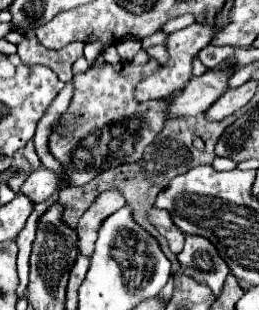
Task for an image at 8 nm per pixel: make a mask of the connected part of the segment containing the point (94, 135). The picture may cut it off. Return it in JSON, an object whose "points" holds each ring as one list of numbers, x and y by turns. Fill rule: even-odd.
{"points":[[150,58,144,66,134,66,130,62,106,64,104,68,90,68,84,74,74,76,76,92,70,102,70,114,82,114,72,120,72,128,66,134,54,138,52,156,60,160,66,174,70,174,72,186,82,186,96,178,106,168,114,168,128,162,138,162,144,148,156,138,168,120,168,106,172,98,136,102,134,90,138,82,158,70,162,64]]}

